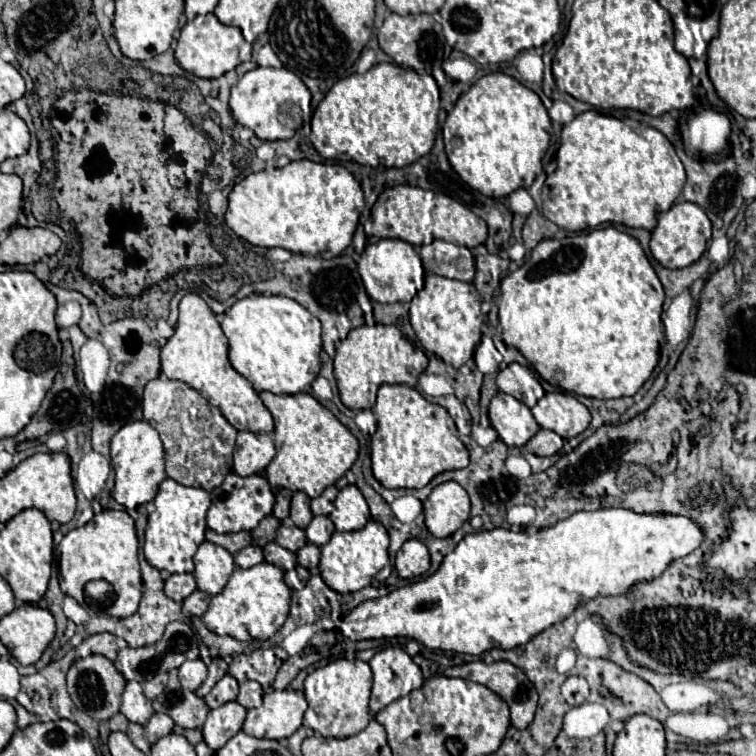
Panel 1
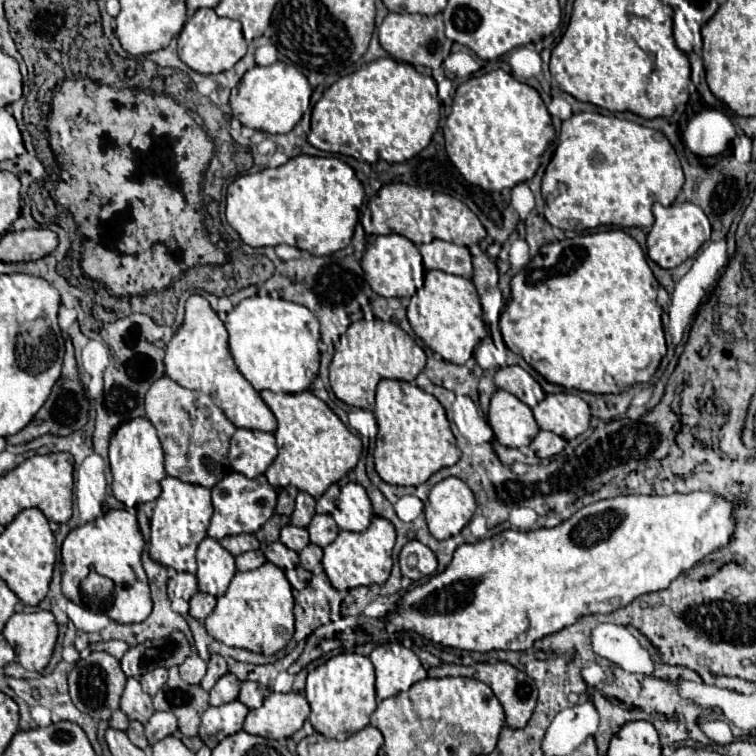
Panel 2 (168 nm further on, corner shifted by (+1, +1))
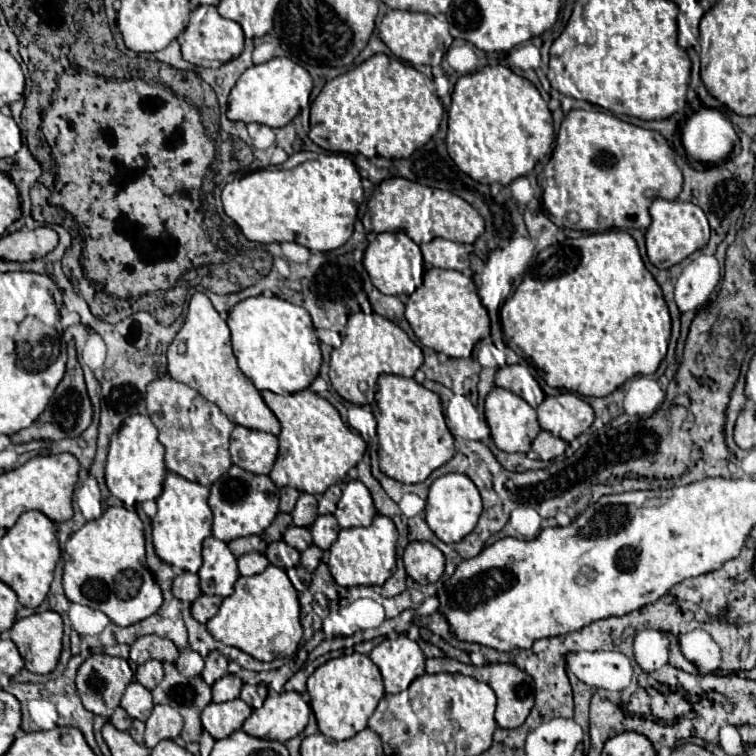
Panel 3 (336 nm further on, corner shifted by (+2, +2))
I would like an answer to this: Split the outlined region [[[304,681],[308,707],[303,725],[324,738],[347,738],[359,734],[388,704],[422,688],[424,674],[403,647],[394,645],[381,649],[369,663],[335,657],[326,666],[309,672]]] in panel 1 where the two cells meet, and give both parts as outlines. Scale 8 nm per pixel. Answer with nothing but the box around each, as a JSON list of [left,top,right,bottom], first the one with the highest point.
[[369,645,424,715],[303,657,374,738]]

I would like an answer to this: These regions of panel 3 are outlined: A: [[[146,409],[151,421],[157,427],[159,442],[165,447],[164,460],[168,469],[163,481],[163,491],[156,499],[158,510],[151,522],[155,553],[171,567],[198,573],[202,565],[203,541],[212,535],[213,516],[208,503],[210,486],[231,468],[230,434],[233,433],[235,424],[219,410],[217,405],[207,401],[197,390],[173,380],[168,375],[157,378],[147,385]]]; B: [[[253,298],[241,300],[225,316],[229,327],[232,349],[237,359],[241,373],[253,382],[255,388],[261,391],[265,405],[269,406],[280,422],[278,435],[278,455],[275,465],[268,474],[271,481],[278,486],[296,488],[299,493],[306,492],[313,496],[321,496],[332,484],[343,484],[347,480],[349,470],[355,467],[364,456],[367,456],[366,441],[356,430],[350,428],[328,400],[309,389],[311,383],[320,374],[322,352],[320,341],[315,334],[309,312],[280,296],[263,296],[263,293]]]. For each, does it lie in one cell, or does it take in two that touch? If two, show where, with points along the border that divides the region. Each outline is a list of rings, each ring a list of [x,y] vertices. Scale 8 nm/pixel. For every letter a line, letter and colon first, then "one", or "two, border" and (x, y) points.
A: two, border (168, 471), (173, 471), (182, 477), (191, 481), (198, 481), (209, 487)
B: two, border (308, 388), (285, 394), (275, 393), (269, 389), (261, 391)

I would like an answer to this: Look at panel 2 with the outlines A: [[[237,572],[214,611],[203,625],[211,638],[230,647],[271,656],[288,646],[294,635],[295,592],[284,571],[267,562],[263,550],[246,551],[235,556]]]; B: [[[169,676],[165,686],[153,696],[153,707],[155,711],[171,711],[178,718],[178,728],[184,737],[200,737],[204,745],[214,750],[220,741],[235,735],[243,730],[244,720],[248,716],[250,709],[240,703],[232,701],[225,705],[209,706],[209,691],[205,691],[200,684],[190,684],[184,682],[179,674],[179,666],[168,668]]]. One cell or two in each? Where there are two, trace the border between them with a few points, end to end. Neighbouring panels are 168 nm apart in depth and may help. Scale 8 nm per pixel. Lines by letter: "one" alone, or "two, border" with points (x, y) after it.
A: two, border (267, 562), (251, 570), (237, 572)
B: two, border (208, 705), (200, 717), (199, 735)

